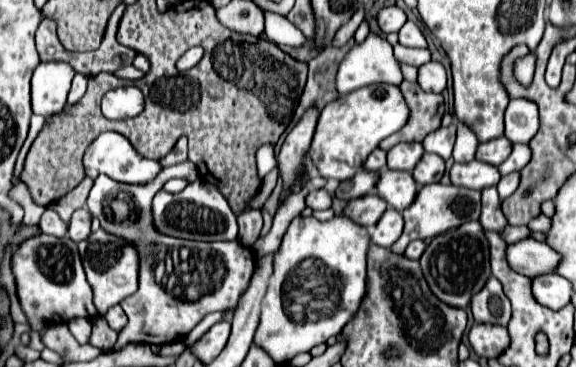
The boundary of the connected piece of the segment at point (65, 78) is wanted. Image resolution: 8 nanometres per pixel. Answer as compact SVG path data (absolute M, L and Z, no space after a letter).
M62 61L40 62L32 75L32 109L36 115L56 115L66 107L66 97L76 71Z

